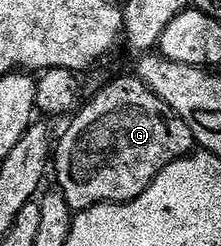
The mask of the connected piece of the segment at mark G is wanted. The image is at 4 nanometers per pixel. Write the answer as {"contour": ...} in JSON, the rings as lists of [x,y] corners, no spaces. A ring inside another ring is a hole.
{"contour":[[[136,75],[130,77],[118,77],[115,81],[110,81],[94,98],[87,100],[85,104],[79,108],[78,112],[69,118],[67,127],[56,141],[56,148],[52,154],[52,173],[58,176],[57,188],[60,190],[62,197],[68,203],[71,211],[81,211],[83,209],[91,209],[97,205],[123,205],[125,201],[135,201],[140,195],[144,195],[144,191],[156,179],[156,175],[160,175],[160,171],[164,167],[168,167],[174,161],[179,161],[182,157],[189,157],[195,152],[196,142],[192,131],[188,127],[188,123],[184,123],[184,119],[180,119],[180,115],[176,111],[172,111],[172,107],[168,107],[168,103],[164,103],[164,99],[160,99],[151,91],[150,86],[145,85],[143,81]]]}

